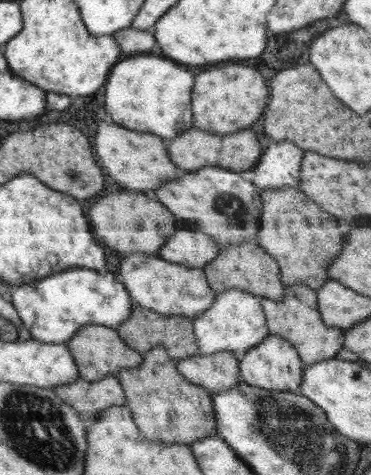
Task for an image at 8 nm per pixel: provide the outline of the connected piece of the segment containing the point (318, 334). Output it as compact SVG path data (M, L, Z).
M304 284L286 286L283 300L276 302L261 297L260 306L267 320L269 334L275 334L290 342L297 350L304 366L335 358L337 352L343 348L345 331L323 323L318 312L317 291L309 286Z

